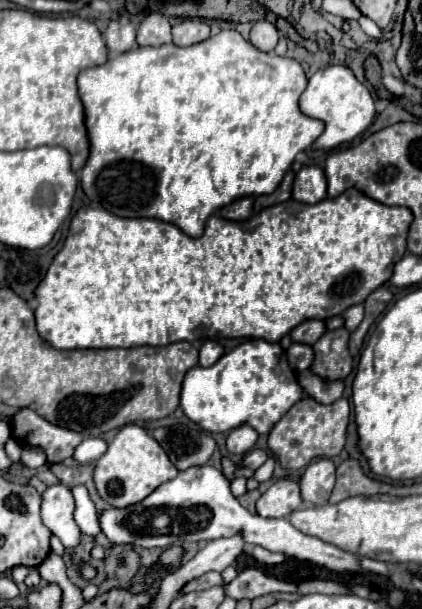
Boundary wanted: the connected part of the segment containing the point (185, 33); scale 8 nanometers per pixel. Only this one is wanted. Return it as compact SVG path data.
M184 19L182 23L172 27L172 35L174 35L174 45L188 47L188 45L196 45L208 39L210 27L204 19Z

